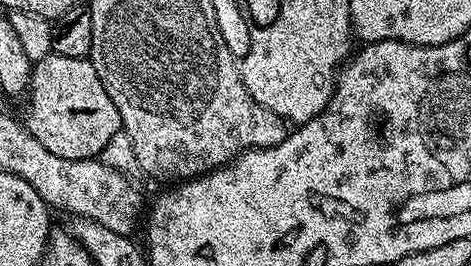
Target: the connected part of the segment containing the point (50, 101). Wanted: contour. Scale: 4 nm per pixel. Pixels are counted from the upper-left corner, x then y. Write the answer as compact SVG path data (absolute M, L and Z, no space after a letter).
M52 55L34 62L26 101L27 129L45 151L61 155L61 159L89 161L98 158L105 143L121 132L119 112L113 107L113 99L109 99L105 87L101 87L101 79L97 79L97 71L90 60L82 57L69 59Z

